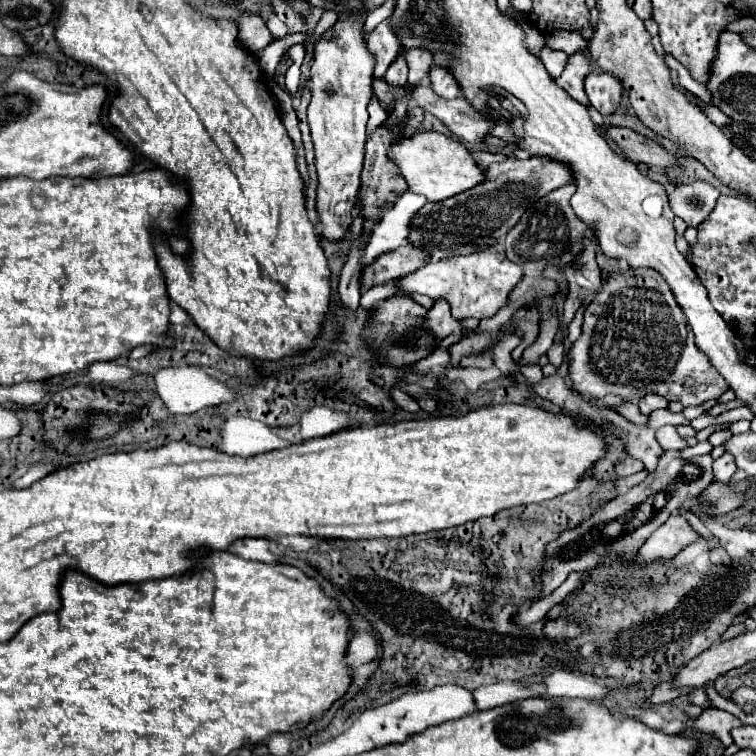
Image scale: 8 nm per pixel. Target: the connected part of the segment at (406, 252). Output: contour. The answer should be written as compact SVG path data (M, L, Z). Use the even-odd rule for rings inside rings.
M412 245L382 253L372 265L366 265L362 269L360 285L362 289L368 289L372 285L404 277L406 273L414 273L416 269L420 269L424 257L426 253L422 253L420 249L414 249Z

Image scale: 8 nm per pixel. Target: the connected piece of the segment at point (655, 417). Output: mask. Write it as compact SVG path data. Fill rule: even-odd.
M667 409L655 410L650 414L647 426L652 429L659 429L664 425L688 425L690 421L683 415L683 413L672 413Z

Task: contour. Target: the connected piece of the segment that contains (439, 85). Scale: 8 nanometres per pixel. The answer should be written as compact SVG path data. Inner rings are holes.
M436 65L430 69L430 87L442 99L458 97L458 85L454 85L454 77L446 69L438 69Z

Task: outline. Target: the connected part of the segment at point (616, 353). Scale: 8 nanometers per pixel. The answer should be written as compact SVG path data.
M628 269L610 275L602 291L596 293L592 303L586 307L582 335L568 351L568 363L572 387L586 399L606 397L610 393L622 399L642 399L654 393L666 401L680 401L684 407L690 407L718 399L728 389L724 377L694 345L694 335L690 333L688 321L674 301L670 287L652 269Z

